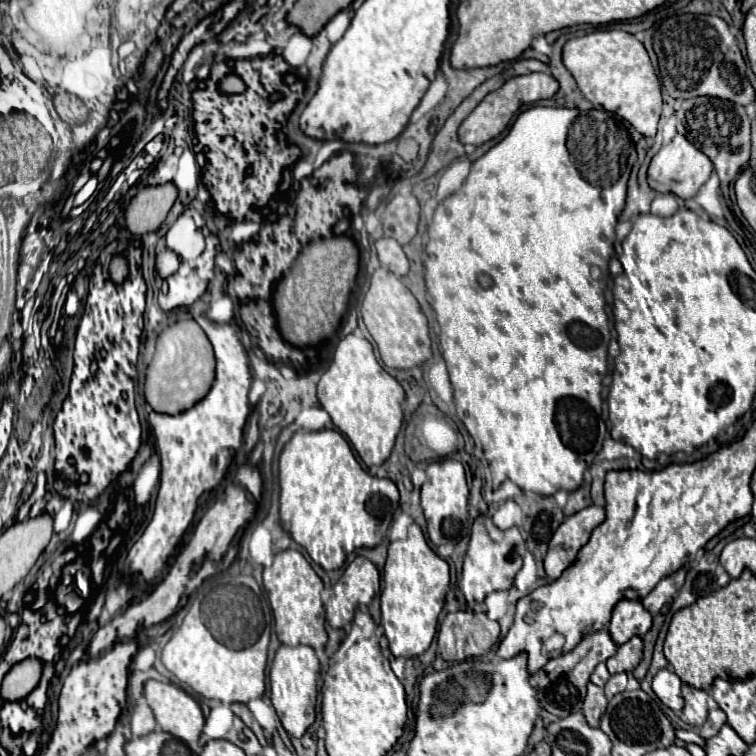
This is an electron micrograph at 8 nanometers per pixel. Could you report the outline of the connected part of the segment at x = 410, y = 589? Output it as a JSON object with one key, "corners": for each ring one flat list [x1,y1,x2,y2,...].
{"corners":[[418,523,410,525,406,539,390,543,383,568,380,608,384,635,396,657,416,657,430,647,438,629,438,615,444,607,448,583,448,563,430,549]]}

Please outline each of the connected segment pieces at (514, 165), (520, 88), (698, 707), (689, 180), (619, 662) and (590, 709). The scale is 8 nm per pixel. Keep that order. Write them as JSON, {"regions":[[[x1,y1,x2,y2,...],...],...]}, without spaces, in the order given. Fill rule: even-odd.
{"regions":[[[536,105,536,107,530,107,526,111,522,111,516,121,512,123,508,135,496,143,488,153,484,153,480,159,476,159,472,163,472,169,470,169,470,175,466,179,466,183,462,185,462,189,458,189,456,193,452,193,450,197,446,197,444,201,438,203,436,211,434,211,434,217,428,225,428,243,426,243,426,255,428,259,424,259,424,265,426,265,426,287,428,287,428,293,432,295,432,307,436,311,436,321,440,325,440,349,442,349,442,357,446,361,446,367,448,367,448,375,450,375,450,383,452,383,452,389,454,389,454,405,456,405,456,415,458,419,466,425,468,433,472,437,478,437,482,449,484,449,484,455,488,459,488,465,490,465,490,471,492,471,492,479,494,479,494,485,500,485,504,479,512,479,520,489,524,491,532,491,532,493,538,493,538,495,554,495,558,489,566,489,566,491,574,491,578,489,578,485,582,483,582,477,584,477,584,471,586,467,594,461,596,453,602,449,602,443,604,443,604,437,608,435,606,427,604,427,604,421,600,419,600,413,602,413,602,399,600,399,600,391,602,391,602,377,606,375,606,369,608,369,608,343,610,343,610,327,608,327,608,317,606,317,606,311,604,311,604,289,606,287,606,277,608,275,608,263,614,252,613,243,616,239,616,233,614,233,614,227,616,227,616,217,620,215,620,211,624,209,624,201,626,201,626,181,628,179,620,179,620,155,616,151,616,135,618,135,618,125,614,121,614,117,604,111,604,109,590,109,590,111,578,111,578,109,568,109,568,107,544,107,544,105],[478,275,490,275,494,285,490,289,482,289,478,285]],[[528,73,528,75,518,75,518,77,512,77,508,79,500,89,496,89,494,93,486,95,482,99,482,103,462,121,460,129,458,129,458,139,466,145,466,143,472,143,472,145,482,145,494,137,498,137,510,123,510,119,514,117,516,111,520,111,522,105,528,105,528,103,534,103,534,101,540,101,540,99,548,99,552,97,554,93,558,91,558,81,548,75,548,73]],[[682,685,682,697,686,701,684,709,680,711,680,719,692,727,702,727,708,717,708,693,704,689,696,689,692,685]],[[676,135,668,145,662,145,660,151,652,157,648,167,648,185,658,193,674,193,680,199,692,199,698,193,700,185,706,183,710,173,712,173,712,161,692,143,688,143,686,137]],[[632,637,628,643,620,645,616,655,610,657,610,661,606,661,608,671,614,673,630,673,642,659,642,639,640,637]],[[588,683,588,693,584,699,582,713,590,727,600,727,600,717,606,711,606,695,602,687,596,687,594,683]]]}

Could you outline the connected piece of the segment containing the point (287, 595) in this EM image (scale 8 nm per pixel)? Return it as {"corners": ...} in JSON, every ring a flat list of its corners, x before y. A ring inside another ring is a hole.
{"corners":[[286,549,274,557,274,563,264,569,264,589,268,593,272,613,274,613,274,631,284,645,308,645,314,651,322,651,326,645,326,613,322,605,322,579,314,573,310,563,300,551]]}

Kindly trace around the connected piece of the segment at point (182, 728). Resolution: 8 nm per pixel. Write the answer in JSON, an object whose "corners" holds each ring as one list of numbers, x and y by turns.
{"corners":[[146,681,144,697,162,731,172,733,186,745,198,743,204,727,204,715,200,705,186,691,172,683]]}

